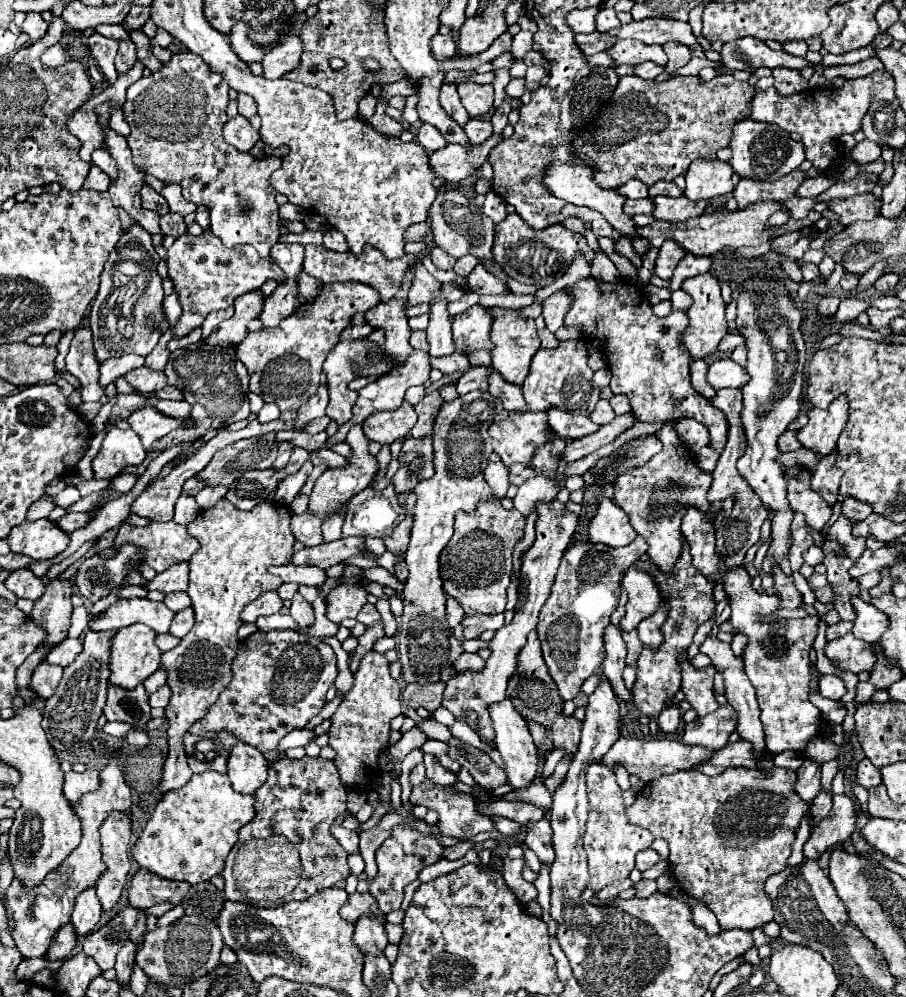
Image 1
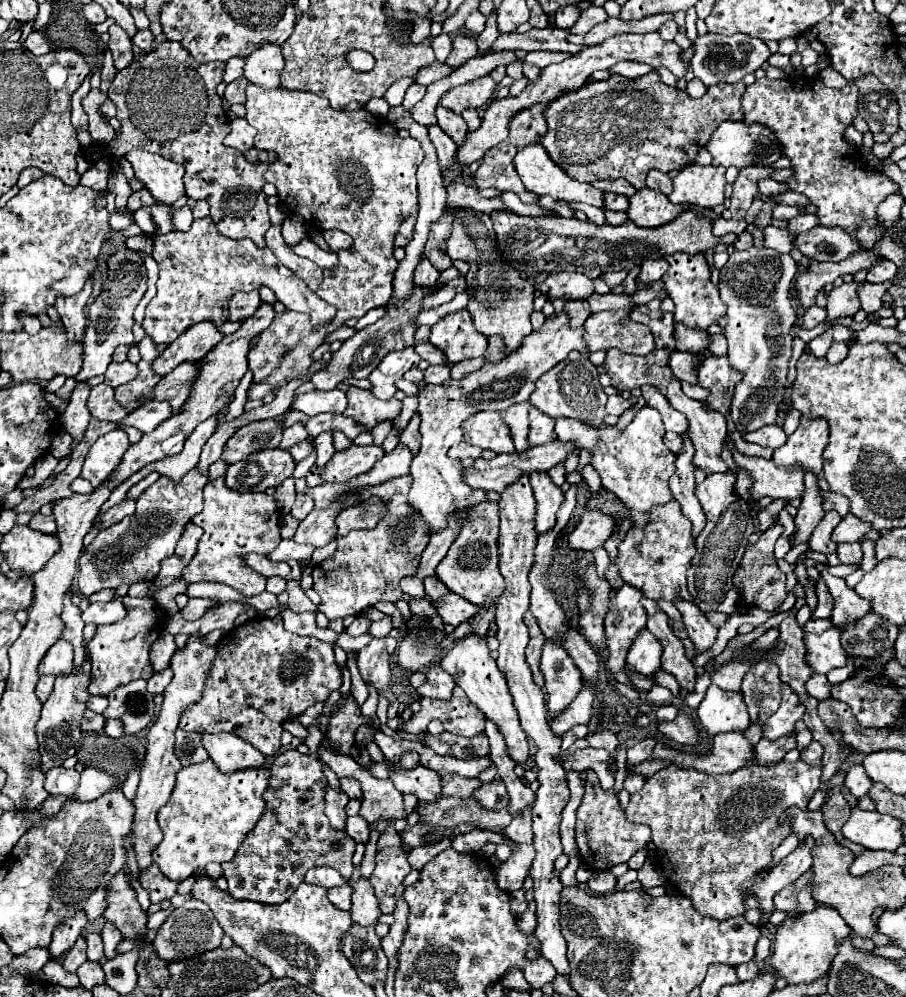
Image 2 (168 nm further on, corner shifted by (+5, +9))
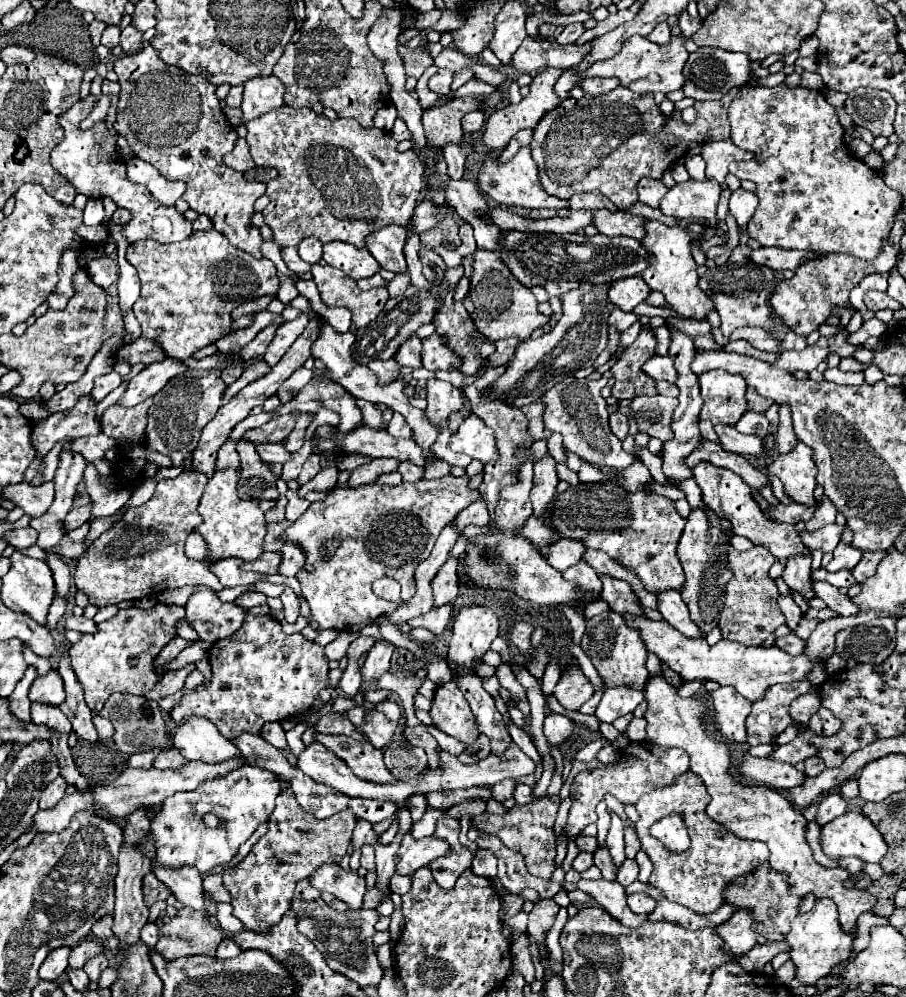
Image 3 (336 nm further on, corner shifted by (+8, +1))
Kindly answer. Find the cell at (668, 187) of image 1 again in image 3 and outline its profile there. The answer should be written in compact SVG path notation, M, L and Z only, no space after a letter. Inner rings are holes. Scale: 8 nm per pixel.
M640 179L638 183L638 199L654 209L658 209L660 199L668 193L668 187L656 179Z

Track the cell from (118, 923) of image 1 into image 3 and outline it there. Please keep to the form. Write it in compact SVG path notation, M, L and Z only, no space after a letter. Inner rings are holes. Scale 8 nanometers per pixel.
M96 955L96 957L92 957L92 959L86 963L84 971L86 971L86 975L90 977L90 981L98 981L98 979L100 979L100 973L102 973L106 967L108 967L106 955Z

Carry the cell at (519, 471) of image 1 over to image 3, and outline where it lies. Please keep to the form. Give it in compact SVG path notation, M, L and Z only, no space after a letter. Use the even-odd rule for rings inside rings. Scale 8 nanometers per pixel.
M448 475L448 477L432 479L432 481L422 479L422 481L418 481L418 483L400 483L400 485L396 485L396 487L390 487L390 485L378 485L378 483L364 485L364 487L340 487L340 485L336 485L336 487L326 495L324 501L312 503L312 505L310 505L310 507L308 507L308 509L306 509L306 511L290 525L284 533L282 533L282 537L280 537L284 543L296 543L296 545L300 545L300 547L304 549L304 553L306 553L306 565L308 565L308 569L300 569L300 571L296 573L296 579L300 581L300 585L302 585L302 595L304 595L304 599L308 601L308 605L310 605L310 609L312 609L312 619L318 621L320 629L362 631L366 625L374 623L382 613L392 613L392 611L398 607L398 603L390 603L390 601L386 601L386 599L380 599L380 597L376 597L374 591L372 591L372 583L374 583L376 579L380 579L380 577L396 579L396 581L402 585L402 601L412 599L414 593L416 593L414 571L416 571L418 563L424 561L424 559L428 559L428 555L430 555L430 551L432 551L432 547L434 547L434 541L436 541L436 537L440 535L440 531L444 529L444 525L450 523L462 509L466 509L466 507L468 507L472 501L476 501L476 499L480 499L480 491L468 489L468 475L464 475L464 477L452 477L452 475ZM324 539L342 539L340 547L338 547L336 553L334 553L334 557L328 559L328 561L322 559L322 543L324 543Z

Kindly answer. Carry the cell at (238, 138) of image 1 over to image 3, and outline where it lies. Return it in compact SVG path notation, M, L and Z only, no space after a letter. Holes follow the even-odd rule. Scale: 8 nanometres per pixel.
M238 139L236 141L236 147L230 153L224 155L224 163L228 167L240 171L240 173L246 173L246 171L250 171L250 169L256 167L256 163L254 163L254 159L250 155L250 147L248 147L246 139Z

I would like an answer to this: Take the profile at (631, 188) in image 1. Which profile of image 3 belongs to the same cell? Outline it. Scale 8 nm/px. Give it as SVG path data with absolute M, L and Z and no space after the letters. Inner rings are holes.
M590 191L590 193L576 193L574 197L568 199L568 209L586 209L586 211L596 211L596 209L608 209L616 211L616 205L600 195L600 191Z

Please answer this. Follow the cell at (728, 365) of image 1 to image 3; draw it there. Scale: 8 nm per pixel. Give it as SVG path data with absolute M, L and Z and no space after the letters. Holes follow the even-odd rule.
M706 371L700 375L700 391L702 391L702 411L700 419L708 419L714 425L734 425L746 411L746 383L740 375L732 375L728 371Z

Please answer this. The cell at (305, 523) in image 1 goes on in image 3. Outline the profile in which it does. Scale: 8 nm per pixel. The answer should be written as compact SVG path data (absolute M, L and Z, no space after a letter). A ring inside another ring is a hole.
M288 491L286 499L288 499L288 503L286 503L286 519L296 521L306 511L308 501L304 497L298 497L294 491Z

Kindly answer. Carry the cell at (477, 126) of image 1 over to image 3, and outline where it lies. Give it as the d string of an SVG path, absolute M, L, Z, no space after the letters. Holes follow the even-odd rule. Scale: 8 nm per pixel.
M474 111L474 113L468 113L468 115L464 115L464 119L462 119L462 127L464 127L464 131L466 133L476 133L476 131L480 131L482 127L484 127L484 111Z

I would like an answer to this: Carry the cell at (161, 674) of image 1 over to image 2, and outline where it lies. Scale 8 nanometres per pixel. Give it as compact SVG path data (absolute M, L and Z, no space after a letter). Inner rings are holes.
M161 633L161 637L151 645L151 665L155 671L167 669L169 667L169 659L175 653L175 641L169 633Z

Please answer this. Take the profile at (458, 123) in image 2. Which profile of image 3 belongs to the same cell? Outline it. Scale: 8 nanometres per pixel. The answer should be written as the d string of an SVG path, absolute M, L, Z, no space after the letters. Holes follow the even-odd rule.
M448 145L442 149L444 151L444 157L446 157L446 163L448 163L448 173L452 179L462 179L464 175L464 151L458 147L458 145Z

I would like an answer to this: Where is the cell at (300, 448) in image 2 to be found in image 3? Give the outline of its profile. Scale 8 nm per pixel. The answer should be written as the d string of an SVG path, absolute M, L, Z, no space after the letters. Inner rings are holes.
M258 443L254 447L256 447L258 455L264 461L270 461L270 463L286 463L290 459L290 453L282 445L264 445L264 443Z

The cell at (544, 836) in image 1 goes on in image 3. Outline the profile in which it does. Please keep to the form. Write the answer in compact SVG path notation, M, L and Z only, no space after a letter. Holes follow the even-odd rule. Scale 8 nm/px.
M464 671L464 673L466 673L466 677L460 675L460 679L456 679L456 683L476 715L478 731L490 737L492 753L502 755L512 741L508 735L508 729L506 729L506 723L504 723L502 715L498 713L492 695L482 689L482 679L468 675L468 671Z

